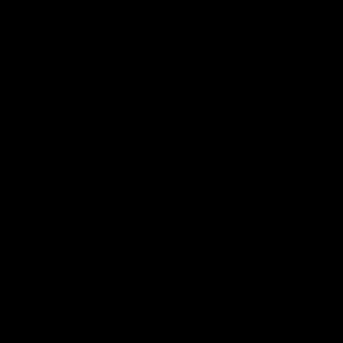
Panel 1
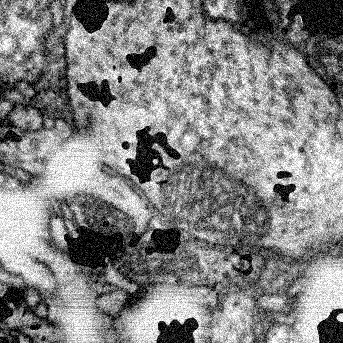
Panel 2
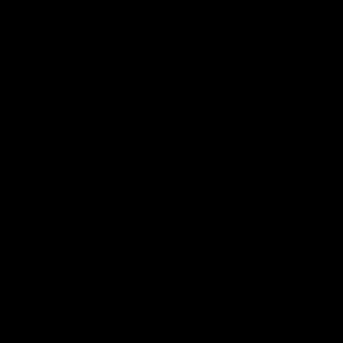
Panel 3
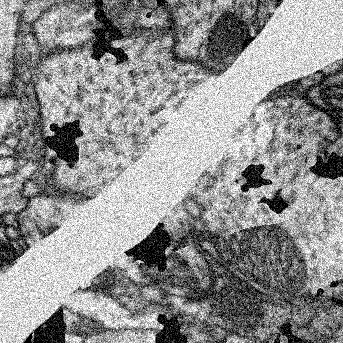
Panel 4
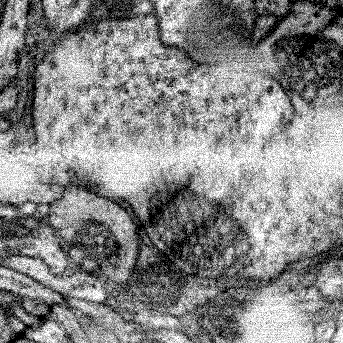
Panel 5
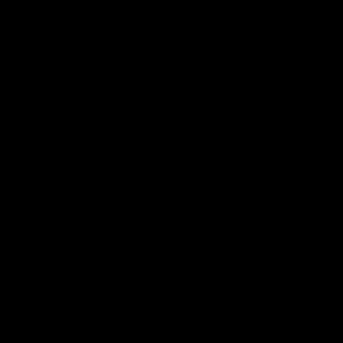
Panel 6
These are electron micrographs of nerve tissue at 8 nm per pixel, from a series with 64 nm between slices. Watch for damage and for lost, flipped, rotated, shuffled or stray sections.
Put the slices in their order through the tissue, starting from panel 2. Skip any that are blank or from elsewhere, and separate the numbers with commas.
2, 4, 5

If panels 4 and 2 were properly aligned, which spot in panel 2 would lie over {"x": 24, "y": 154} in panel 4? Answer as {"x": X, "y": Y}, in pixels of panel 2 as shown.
{"x": 49, "y": 112}

